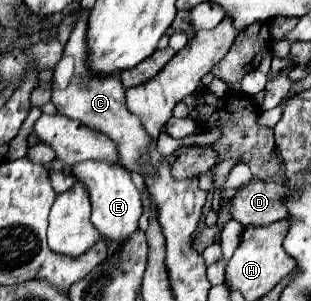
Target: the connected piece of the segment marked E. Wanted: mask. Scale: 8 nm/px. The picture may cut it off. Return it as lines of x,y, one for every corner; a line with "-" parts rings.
80,162
72,168
72,174
84,182
92,202
92,224
102,238
112,242
128,240
138,230
138,220
142,216
142,200
138,188
130,180
130,172
122,166
112,166
104,162

